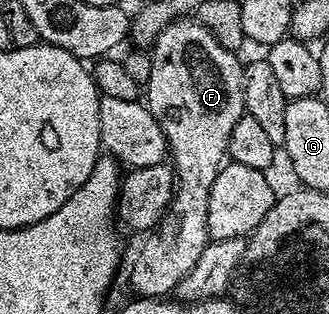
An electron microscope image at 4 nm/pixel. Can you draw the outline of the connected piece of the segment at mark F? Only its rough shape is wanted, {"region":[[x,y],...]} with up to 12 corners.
{"region":[[196,19],[152,46],[144,104],[174,198],[130,265],[166,297],[209,245],[208,195],[246,113],[243,62]]}

